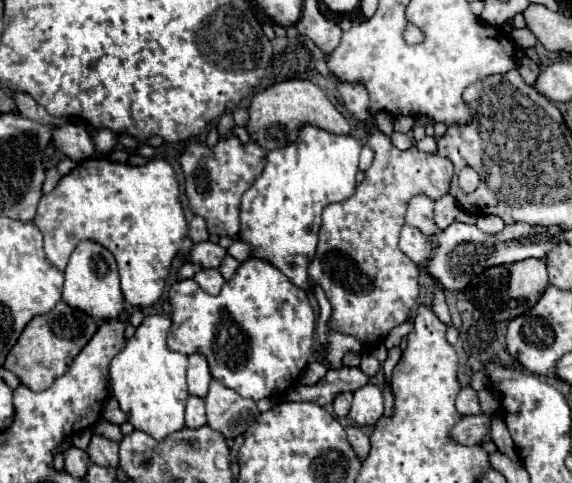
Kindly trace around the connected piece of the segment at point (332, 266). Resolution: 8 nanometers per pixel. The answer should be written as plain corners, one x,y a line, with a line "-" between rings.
371,130
367,136
367,146
375,152
375,158
365,172
363,182
357,186
357,192
337,204
329,204
323,210
323,222
319,230
319,244
315,258
309,262
309,278
321,286
331,302
333,314
329,320
329,326
337,332
351,334
355,338
361,338
367,350
373,350
373,346
389,334
395,326
403,324
409,316
409,312
415,306
417,294
419,294
419,268
401,252
399,248
399,232
405,224
405,210
413,196
427,196
431,200
437,200
449,192
449,182
453,176
453,164
449,158
435,154
427,154
417,150
417,146
411,146
407,150
399,150
393,146
391,138
383,134
381,130

